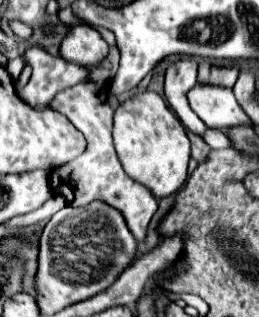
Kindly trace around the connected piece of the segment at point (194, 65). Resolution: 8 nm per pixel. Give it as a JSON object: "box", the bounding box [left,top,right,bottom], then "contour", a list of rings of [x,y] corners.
{"box":[166,57,208,135],"contour":[[[178,57],[170,63],[166,71],[166,99],[170,107],[176,111],[180,121],[194,133],[202,135],[208,127],[196,117],[196,113],[190,109],[186,91],[196,85],[196,75],[198,75],[198,61],[194,57]]]}

